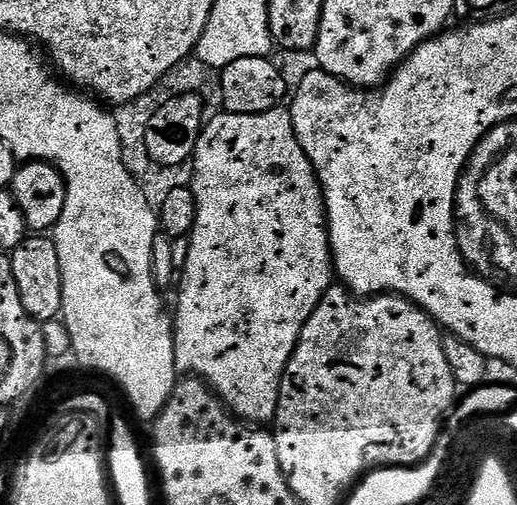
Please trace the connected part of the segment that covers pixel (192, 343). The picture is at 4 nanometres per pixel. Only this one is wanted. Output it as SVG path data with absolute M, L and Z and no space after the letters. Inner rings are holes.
M278 108L262 114L220 113L208 119L191 159L191 167L193 166L191 189L197 205L197 220L193 225L193 233L187 239L189 251L185 254L185 271L182 269L179 274L181 291L177 294L177 314L175 310L173 318L175 360L177 369L182 375L199 378L209 385L210 390L236 417L250 424L269 424L276 419L281 377L285 375L285 369L297 346L299 336L311 312L315 312L315 308L321 303L335 278L333 251L329 249L329 227L325 217L325 197L321 191L321 181L313 171L311 160L305 155L295 136L293 118L288 109Z

